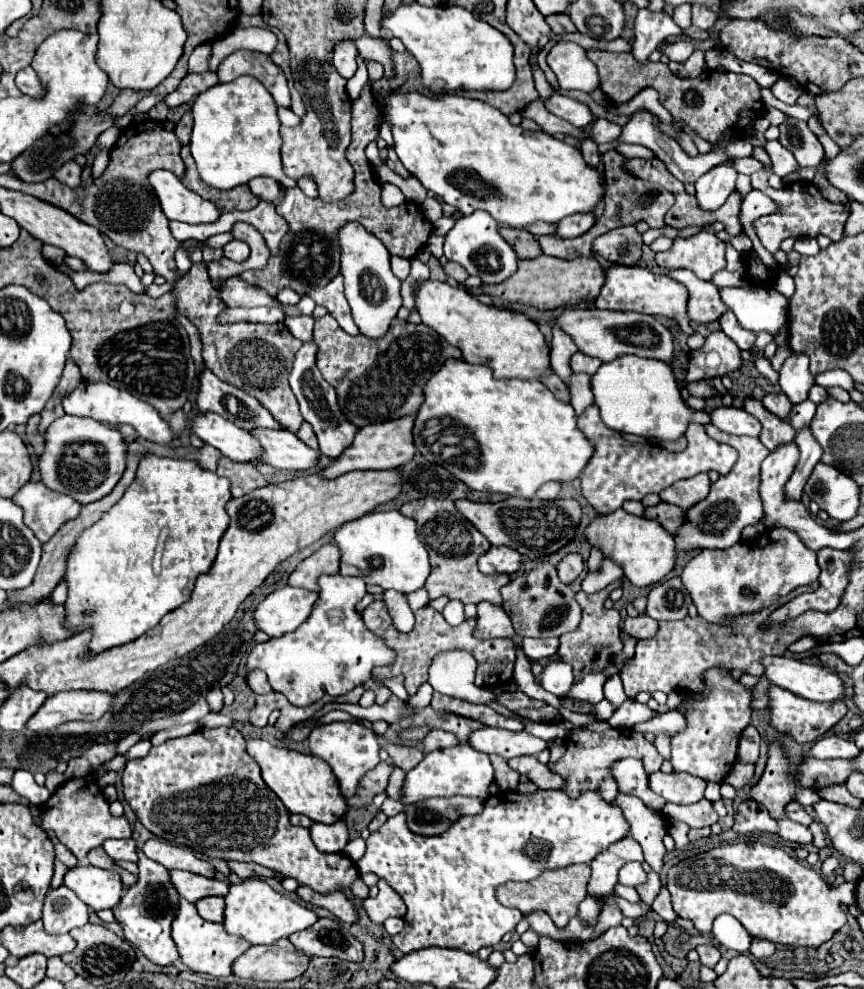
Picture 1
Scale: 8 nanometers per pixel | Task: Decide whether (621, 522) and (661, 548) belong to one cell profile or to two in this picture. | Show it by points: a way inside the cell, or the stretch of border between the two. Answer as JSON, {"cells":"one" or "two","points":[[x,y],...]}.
{"cells":"one","points":[[637,544]]}

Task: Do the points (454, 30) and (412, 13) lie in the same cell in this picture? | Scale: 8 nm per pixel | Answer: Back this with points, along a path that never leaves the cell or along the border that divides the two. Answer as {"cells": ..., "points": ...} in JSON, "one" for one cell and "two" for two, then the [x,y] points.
{"cells":"one","points":[[432,31]]}

